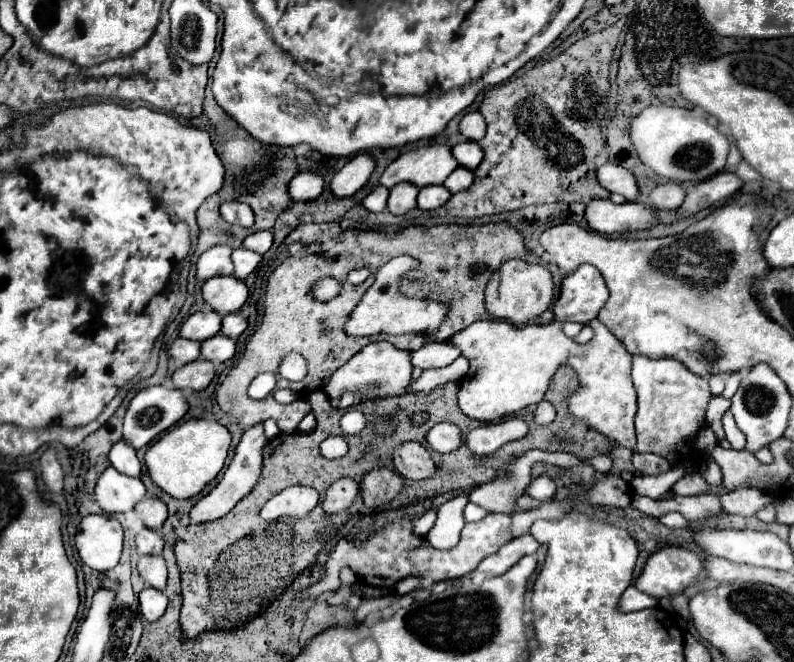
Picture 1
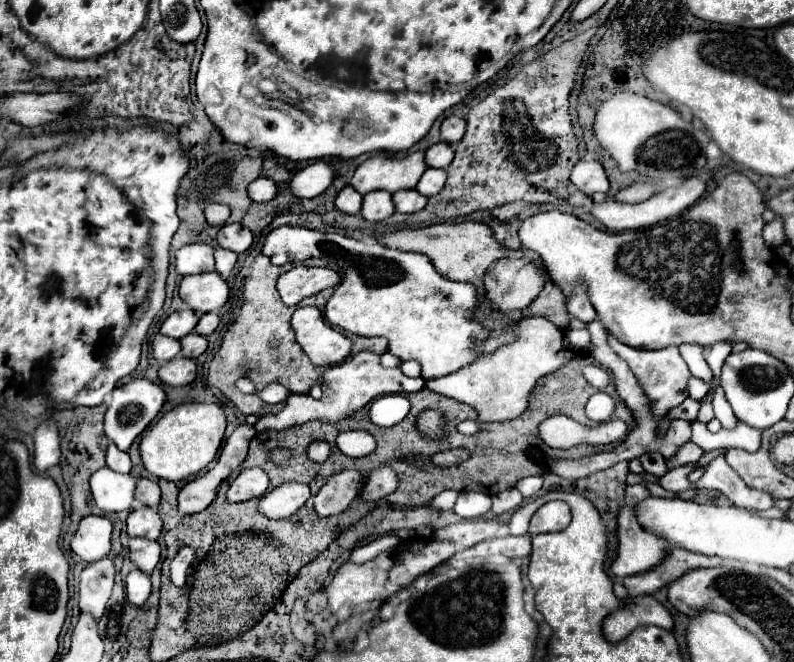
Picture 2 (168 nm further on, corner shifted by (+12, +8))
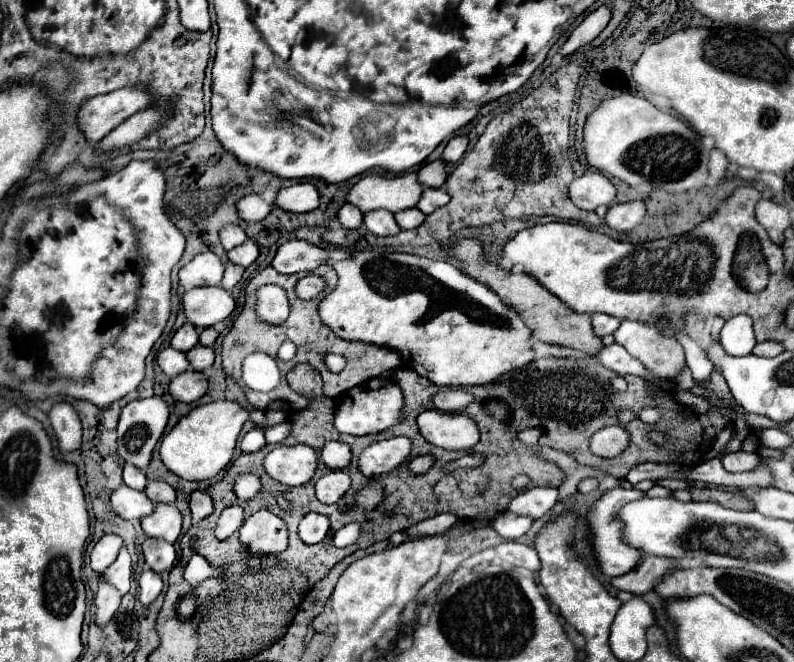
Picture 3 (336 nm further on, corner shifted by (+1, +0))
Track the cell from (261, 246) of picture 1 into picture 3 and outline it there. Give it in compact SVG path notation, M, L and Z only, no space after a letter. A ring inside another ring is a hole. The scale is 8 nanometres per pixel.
M248 240L242 246L236 246L228 252L228 260L242 268L248 268L256 258L258 258L258 246L252 240Z

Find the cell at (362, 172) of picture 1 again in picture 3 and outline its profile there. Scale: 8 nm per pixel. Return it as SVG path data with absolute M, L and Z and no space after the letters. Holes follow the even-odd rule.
M298 182L282 188L274 200L276 206L288 212L312 212L320 204L320 194L312 182Z

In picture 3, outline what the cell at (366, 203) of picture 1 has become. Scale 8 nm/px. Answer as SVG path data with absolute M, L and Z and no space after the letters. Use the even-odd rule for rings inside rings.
M344 204L344 206L340 208L340 212L338 212L340 224L342 224L344 228L348 228L348 230L360 228L360 226L362 226L362 218L364 218L364 214L362 214L356 206L350 206L350 204Z

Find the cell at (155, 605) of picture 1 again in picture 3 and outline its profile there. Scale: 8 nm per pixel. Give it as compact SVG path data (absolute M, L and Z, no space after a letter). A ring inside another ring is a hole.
M144 570L138 578L138 590L140 590L140 602L148 606L156 600L156 596L162 592L162 578L154 570Z

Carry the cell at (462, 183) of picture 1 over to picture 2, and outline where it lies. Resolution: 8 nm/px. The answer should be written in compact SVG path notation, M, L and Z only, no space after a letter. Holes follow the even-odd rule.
M427 168L425 174L421 176L419 184L417 184L417 190L421 194L425 194L425 196L433 196L433 194L437 194L445 186L445 180L447 180L447 172L445 170Z

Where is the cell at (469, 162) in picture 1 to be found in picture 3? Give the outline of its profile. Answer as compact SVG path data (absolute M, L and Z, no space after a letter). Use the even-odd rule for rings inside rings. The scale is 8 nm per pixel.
M442 160L428 162L418 172L418 182L426 188L440 188L446 182L446 178L448 178L448 172L446 172L446 164Z

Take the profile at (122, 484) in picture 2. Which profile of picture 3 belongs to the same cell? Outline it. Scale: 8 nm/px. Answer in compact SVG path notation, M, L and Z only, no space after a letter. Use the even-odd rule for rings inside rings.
M126 484L112 494L112 508L124 520L138 520L154 512L154 504L148 500L148 496L140 490L128 488Z

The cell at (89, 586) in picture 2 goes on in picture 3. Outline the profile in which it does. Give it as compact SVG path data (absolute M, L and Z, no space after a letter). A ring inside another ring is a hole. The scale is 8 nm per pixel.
M126 546L120 548L118 558L114 560L114 564L104 572L108 576L108 580L122 592L126 594L130 590L130 582L132 582L132 562L130 562L130 554L126 550Z

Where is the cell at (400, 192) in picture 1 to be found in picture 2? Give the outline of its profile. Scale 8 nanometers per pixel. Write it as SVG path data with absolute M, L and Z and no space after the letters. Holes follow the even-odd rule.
M373 190L369 194L363 196L363 208L361 208L361 216L369 222L381 222L385 218L389 218L395 212L393 206L393 198L389 192L385 190Z

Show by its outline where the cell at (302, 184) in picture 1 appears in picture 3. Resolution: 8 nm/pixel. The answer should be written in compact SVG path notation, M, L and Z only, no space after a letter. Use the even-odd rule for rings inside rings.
M250 194L250 196L244 196L236 208L244 222L260 222L270 214L272 204L266 204L258 194Z

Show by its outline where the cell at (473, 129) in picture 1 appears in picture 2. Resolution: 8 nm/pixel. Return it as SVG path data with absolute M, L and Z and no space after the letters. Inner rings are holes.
M451 114L451 116L447 116L447 118L443 120L443 124L441 124L441 140L443 140L443 142L449 142L449 144L457 144L457 142L463 138L465 128L467 128L465 120L463 120L461 116Z

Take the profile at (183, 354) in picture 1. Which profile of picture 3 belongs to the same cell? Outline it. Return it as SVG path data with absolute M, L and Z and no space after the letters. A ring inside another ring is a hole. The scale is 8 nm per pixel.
M172 346L160 350L160 354L156 356L156 362L160 366L160 370L168 376L168 378L176 378L178 374L186 372L190 368L190 362L186 360L184 352L174 350Z

